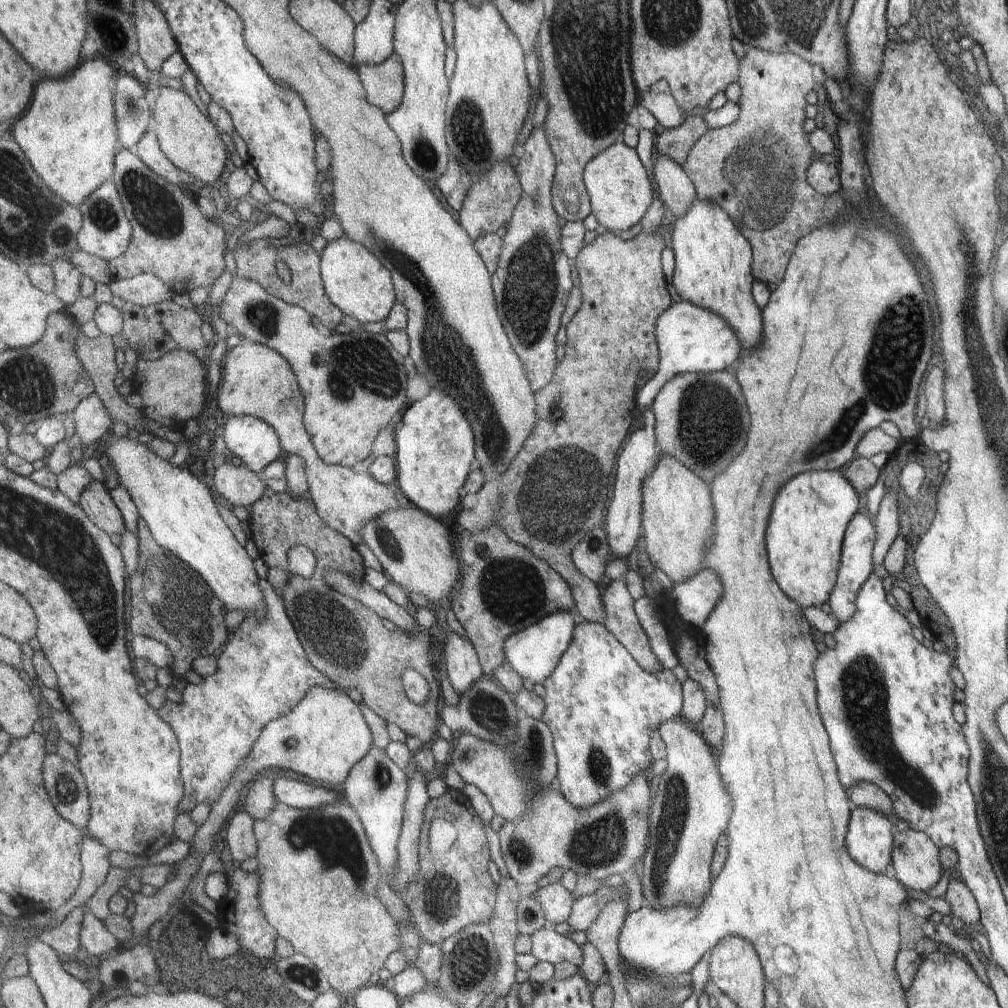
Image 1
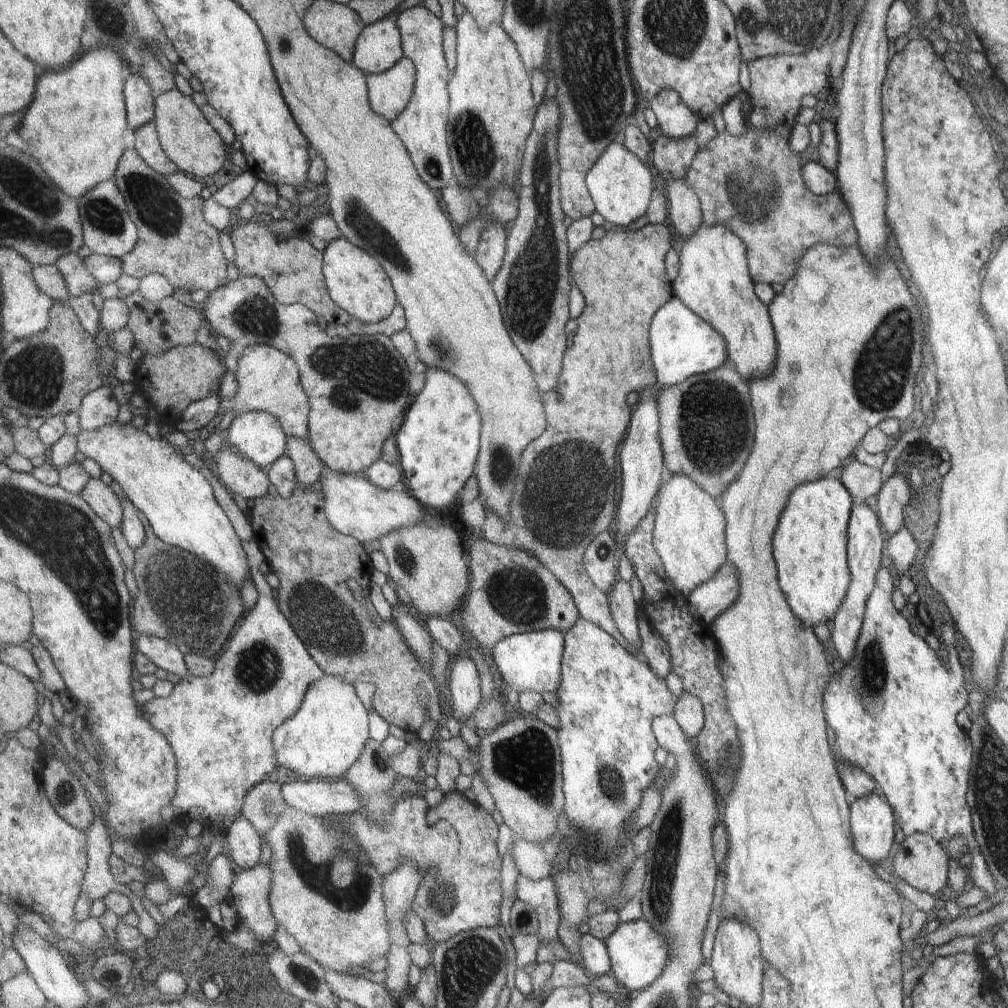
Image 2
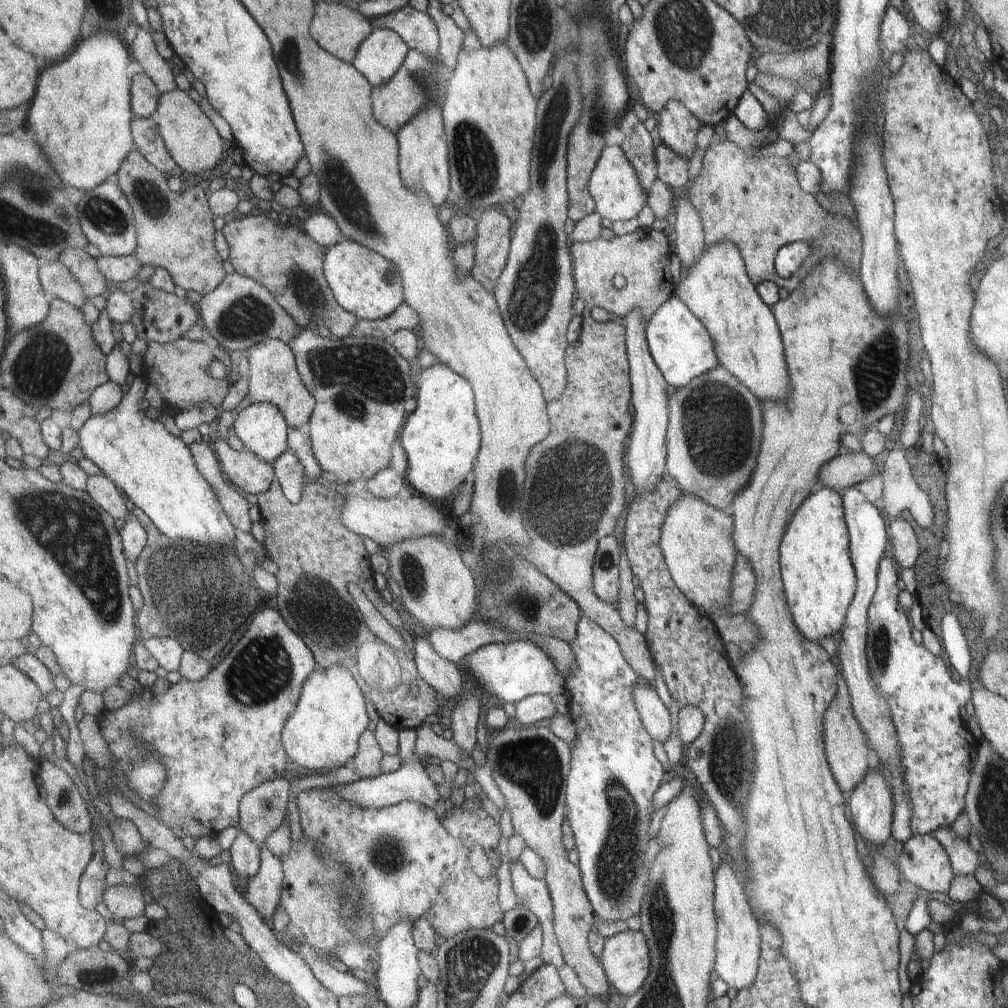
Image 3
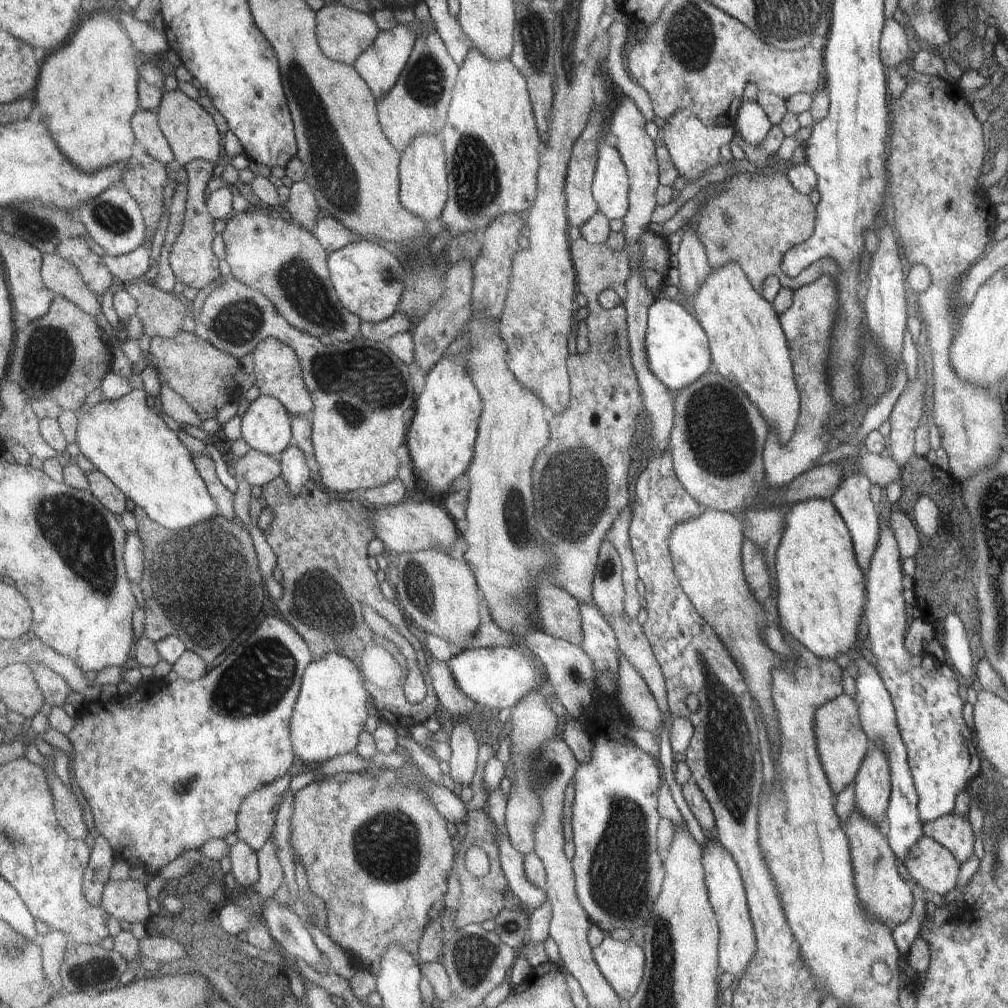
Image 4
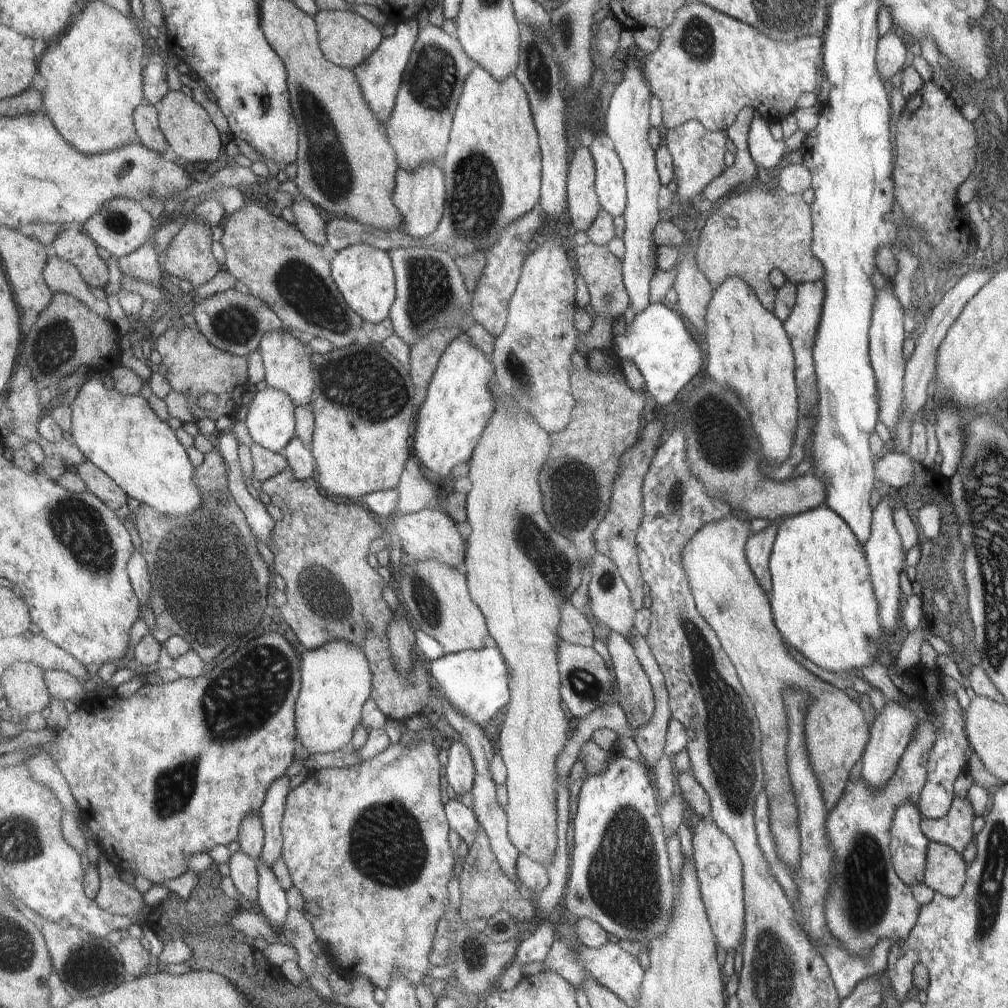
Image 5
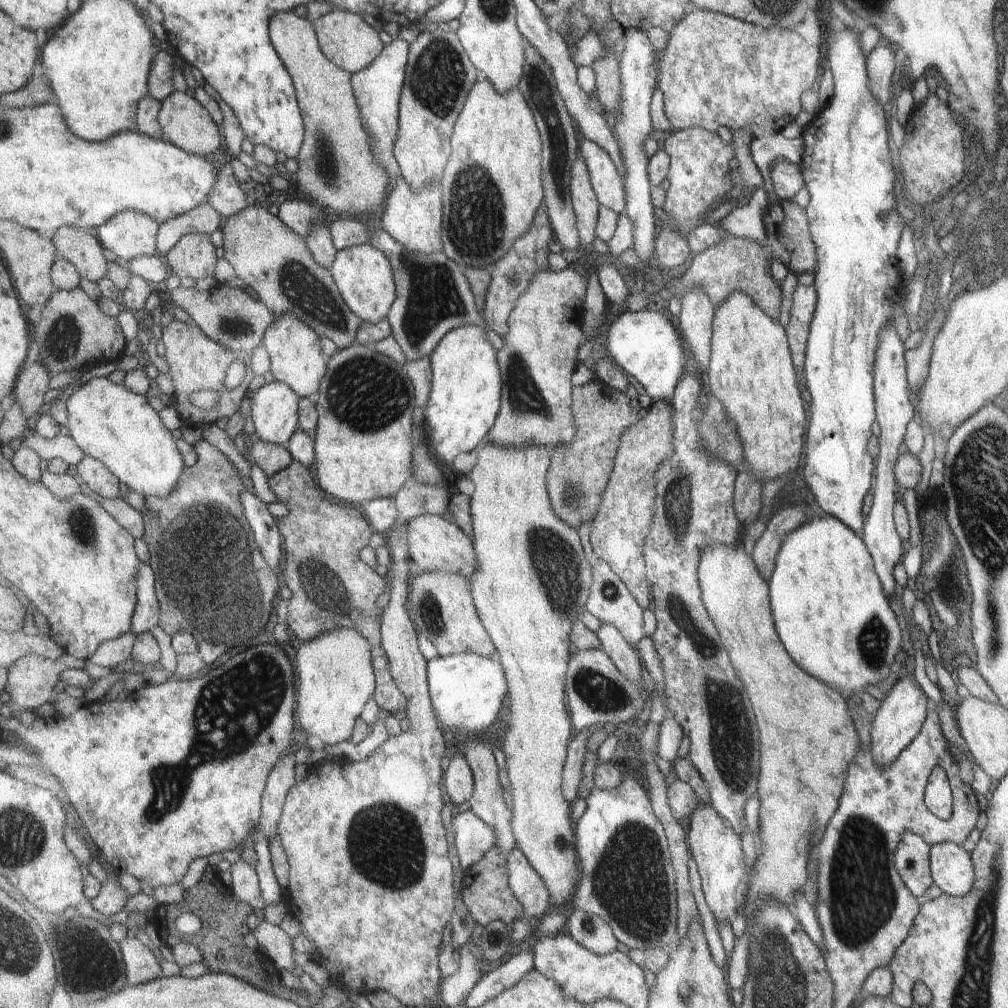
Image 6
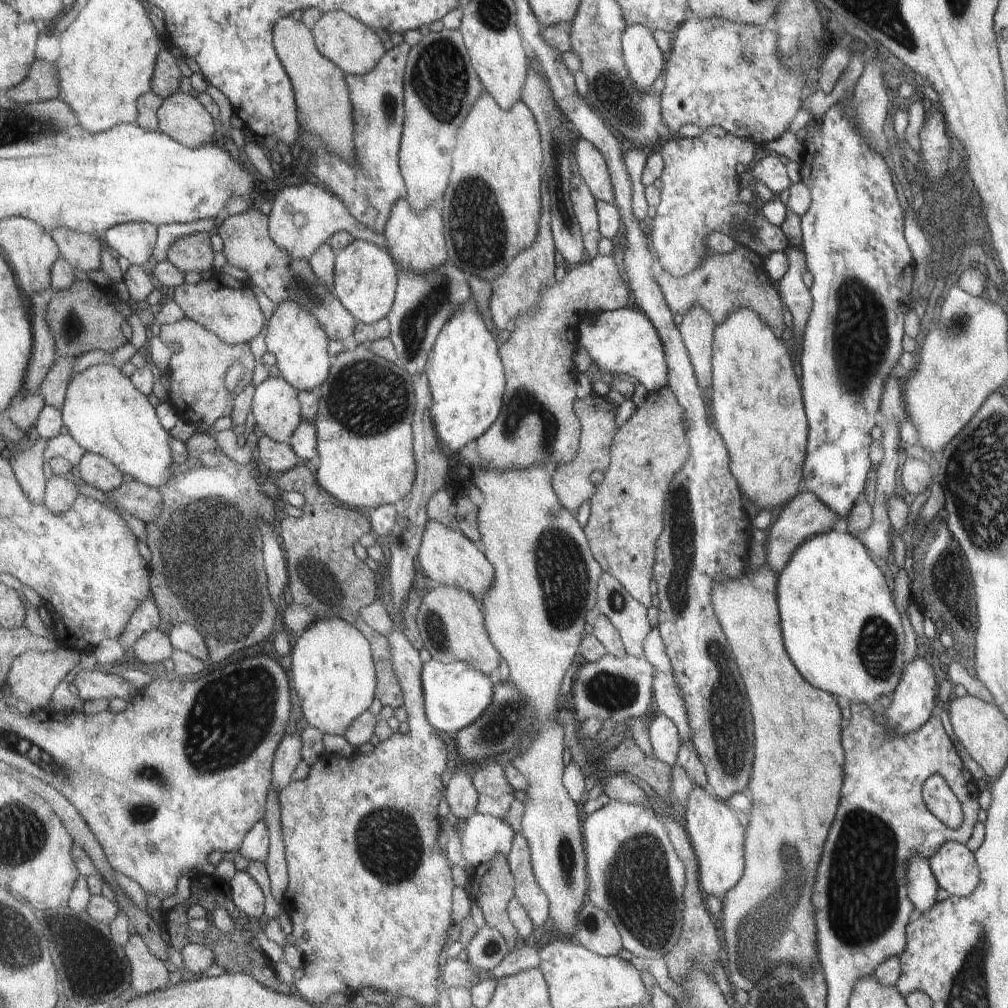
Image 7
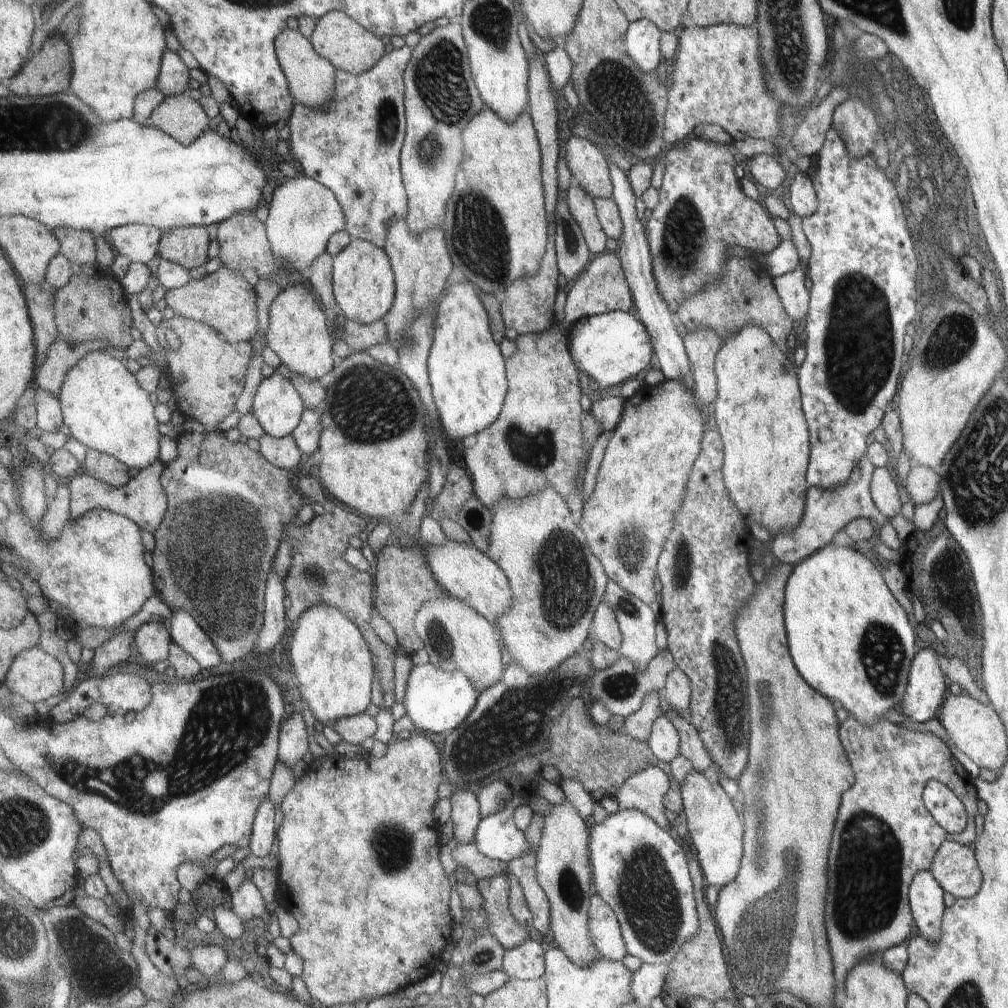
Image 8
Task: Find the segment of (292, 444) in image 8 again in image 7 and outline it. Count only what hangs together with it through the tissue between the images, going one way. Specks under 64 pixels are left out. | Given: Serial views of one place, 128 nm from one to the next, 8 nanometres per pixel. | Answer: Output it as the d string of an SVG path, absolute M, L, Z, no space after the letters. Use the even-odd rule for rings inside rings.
M269 436L259 437L255 456L271 476L292 470L300 461L296 451L288 443L277 443Z

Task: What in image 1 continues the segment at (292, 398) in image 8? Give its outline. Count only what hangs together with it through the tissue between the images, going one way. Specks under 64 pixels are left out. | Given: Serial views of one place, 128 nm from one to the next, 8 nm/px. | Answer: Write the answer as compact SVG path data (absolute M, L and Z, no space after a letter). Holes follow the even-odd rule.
M253 415L228 417L223 436L227 452L234 453L260 476L272 462L285 456L276 428Z

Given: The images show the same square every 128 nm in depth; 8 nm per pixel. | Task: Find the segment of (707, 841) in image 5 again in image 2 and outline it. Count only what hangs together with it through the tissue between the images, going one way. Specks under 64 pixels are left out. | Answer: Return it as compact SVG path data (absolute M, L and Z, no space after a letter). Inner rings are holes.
M723 917L715 930L712 951L708 958L716 986L728 997L733 996L741 1003L754 1007L760 1001L761 972L760 939L756 932L739 919Z

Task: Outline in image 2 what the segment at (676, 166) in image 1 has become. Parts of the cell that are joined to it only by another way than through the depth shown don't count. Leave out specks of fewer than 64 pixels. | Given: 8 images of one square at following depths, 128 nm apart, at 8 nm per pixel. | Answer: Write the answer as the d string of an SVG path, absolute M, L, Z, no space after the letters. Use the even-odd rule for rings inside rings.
M685 180L665 181L665 185L670 219L681 238L690 239L703 224L700 198Z

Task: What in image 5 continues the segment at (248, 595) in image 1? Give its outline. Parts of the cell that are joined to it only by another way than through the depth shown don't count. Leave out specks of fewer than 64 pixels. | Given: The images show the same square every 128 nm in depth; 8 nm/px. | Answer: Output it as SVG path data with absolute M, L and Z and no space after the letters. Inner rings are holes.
M98 374L82 385L70 405L73 411L71 434L75 444L89 461L101 467L129 496L169 516L180 517L200 508L203 499L196 483L196 464L191 462L176 431L153 412L143 396L126 395L115 388L105 388L101 374Z

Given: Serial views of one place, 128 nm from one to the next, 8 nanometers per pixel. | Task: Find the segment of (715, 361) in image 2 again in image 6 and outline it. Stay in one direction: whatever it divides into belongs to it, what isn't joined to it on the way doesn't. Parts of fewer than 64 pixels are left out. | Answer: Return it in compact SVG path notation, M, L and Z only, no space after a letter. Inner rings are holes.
M661 305L644 311L625 309L608 323L604 334L607 336L606 346L611 358L623 368L625 373L637 379L651 400L655 402L665 400L672 403L675 390L685 374L685 364L689 356L681 346L683 345L681 341L684 340L682 332L673 327L671 324L673 320L671 318L668 320L666 315Z

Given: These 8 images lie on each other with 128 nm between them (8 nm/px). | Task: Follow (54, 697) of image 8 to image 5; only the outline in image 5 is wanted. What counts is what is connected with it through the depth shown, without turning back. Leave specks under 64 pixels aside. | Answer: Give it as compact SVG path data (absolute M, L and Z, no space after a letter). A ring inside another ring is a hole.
M29 661L16 662L4 672L5 697L17 717L41 712L50 706L52 694L44 672L45 668Z

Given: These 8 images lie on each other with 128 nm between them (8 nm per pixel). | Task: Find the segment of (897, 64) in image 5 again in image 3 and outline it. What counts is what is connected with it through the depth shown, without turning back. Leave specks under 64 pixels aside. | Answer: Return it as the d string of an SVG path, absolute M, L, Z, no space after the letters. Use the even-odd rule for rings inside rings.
M887 5L880 22L878 36L880 50L885 50L887 54L904 52L907 34L909 34L907 22L899 15L895 8Z

